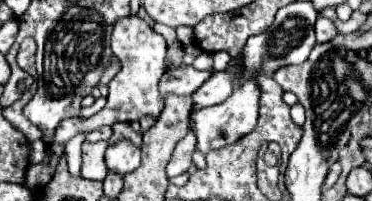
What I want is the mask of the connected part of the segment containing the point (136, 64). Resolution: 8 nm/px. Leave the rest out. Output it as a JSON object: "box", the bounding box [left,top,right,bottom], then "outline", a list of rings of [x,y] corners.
{"box":[54,16,166,144],"outline":[[[128,16],[128,18],[118,20],[118,24],[114,26],[112,52],[120,58],[122,70],[108,84],[110,94],[108,94],[106,106],[88,120],[80,120],[80,118],[64,120],[56,128],[54,142],[66,144],[78,132],[90,132],[94,128],[112,126],[116,122],[134,122],[134,120],[140,120],[144,116],[152,116],[156,120],[162,114],[164,102],[162,102],[162,96],[158,92],[158,82],[160,82],[160,78],[166,70],[166,64],[164,64],[164,60],[166,60],[166,40],[160,34],[156,34],[142,18]]]}

